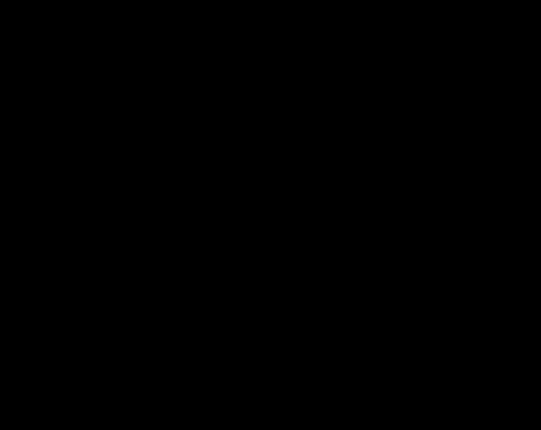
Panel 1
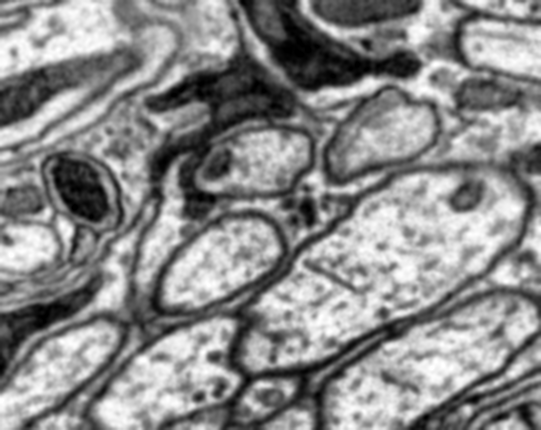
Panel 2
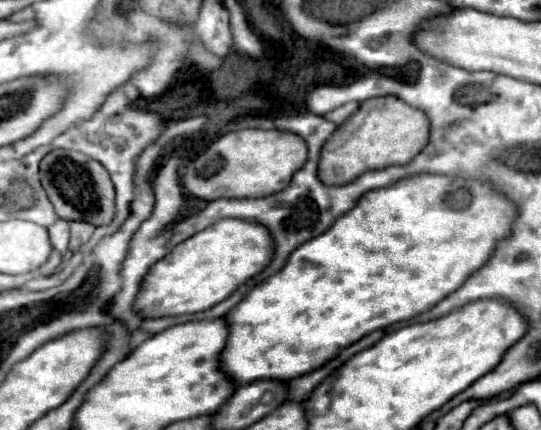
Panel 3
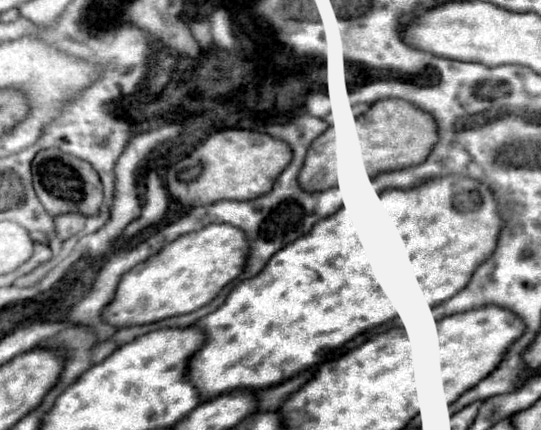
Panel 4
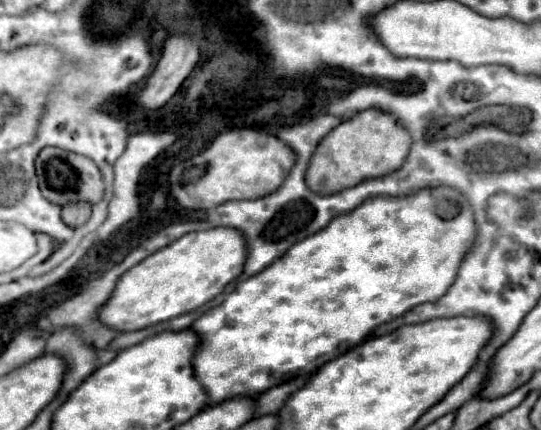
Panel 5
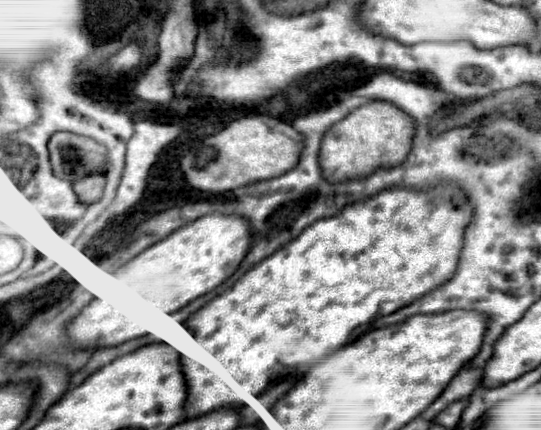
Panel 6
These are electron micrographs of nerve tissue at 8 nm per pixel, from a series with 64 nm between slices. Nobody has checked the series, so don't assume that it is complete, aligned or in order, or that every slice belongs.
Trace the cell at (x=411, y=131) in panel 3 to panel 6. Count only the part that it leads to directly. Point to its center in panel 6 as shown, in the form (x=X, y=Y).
(x=379, y=134)

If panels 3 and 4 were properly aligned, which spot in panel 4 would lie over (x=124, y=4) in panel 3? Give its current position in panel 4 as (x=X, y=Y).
(x=107, y=7)

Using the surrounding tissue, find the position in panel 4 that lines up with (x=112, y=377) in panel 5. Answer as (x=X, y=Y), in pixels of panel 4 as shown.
(x=92, y=380)

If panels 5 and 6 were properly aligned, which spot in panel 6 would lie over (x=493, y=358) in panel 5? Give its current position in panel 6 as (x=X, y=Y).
(x=510, y=340)

